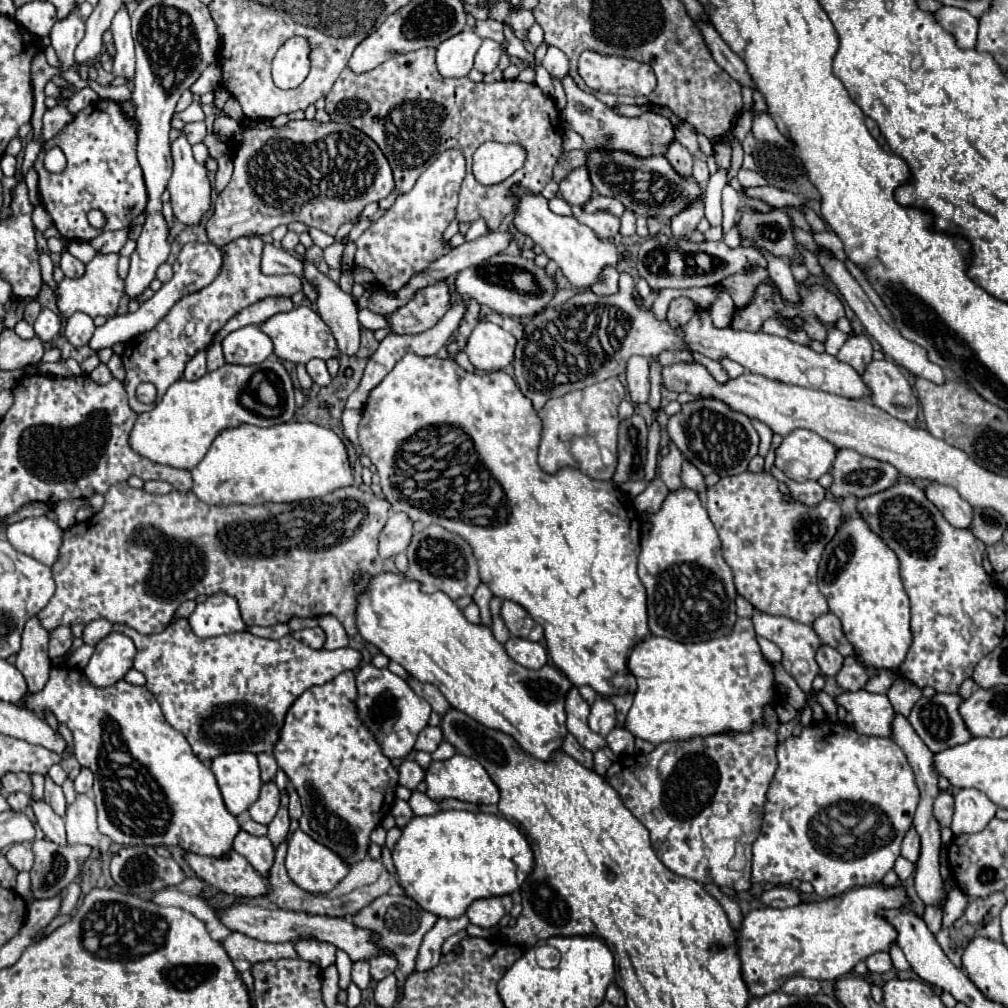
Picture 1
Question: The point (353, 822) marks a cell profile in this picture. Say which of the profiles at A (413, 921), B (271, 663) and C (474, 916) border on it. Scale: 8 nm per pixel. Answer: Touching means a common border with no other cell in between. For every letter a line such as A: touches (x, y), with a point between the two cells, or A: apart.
A: apart
B: touches (299, 696)
C: apart

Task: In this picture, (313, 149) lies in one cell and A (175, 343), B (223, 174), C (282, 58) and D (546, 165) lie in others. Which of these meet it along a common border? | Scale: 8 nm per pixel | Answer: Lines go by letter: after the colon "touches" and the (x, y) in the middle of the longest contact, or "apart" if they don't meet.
A: touches (240, 236)
B: touches (230, 175)
C: apart
D: touches (374, 142)

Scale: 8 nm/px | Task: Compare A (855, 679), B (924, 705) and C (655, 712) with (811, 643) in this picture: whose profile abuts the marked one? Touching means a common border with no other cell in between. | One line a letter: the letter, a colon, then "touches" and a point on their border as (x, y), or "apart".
A: apart
B: apart
C: touches (753, 626)

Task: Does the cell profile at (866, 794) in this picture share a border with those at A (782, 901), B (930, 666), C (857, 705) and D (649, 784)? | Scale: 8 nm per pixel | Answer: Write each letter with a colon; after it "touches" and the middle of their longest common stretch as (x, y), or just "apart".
A: touches (778, 885)
B: apart
C: touches (865, 734)
D: touches (763, 813)

